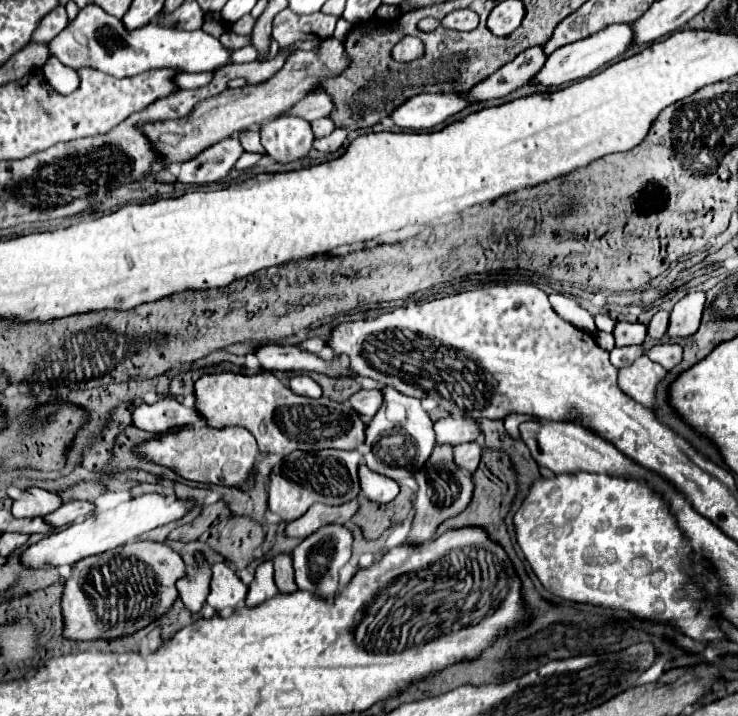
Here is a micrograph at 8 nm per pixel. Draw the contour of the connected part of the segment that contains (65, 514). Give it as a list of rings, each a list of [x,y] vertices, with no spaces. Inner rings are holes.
[[[73,500],[63,504],[59,510],[47,514],[45,522],[49,522],[53,528],[63,528],[67,524],[73,524],[77,520],[87,518],[89,514],[95,512],[95,504],[93,502],[83,502],[83,500]]]

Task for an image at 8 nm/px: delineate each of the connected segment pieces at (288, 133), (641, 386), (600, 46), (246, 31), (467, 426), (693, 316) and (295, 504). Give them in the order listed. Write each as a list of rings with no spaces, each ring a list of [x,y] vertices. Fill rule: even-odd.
[[[279,114],[267,118],[261,126],[261,144],[265,152],[281,164],[305,158],[313,148],[313,140],[311,124],[299,116]]]
[[[643,354],[631,366],[619,368],[619,388],[635,402],[651,408],[655,398],[655,386],[663,376],[665,368]]]
[[[621,22],[621,24],[611,24],[607,26],[605,30],[589,36],[589,38],[583,38],[583,40],[577,40],[573,44],[567,44],[559,50],[555,50],[545,66],[541,68],[541,74],[533,78],[533,82],[541,82],[545,86],[559,86],[559,84],[567,84],[567,82],[575,82],[575,80],[581,80],[585,76],[591,76],[593,72],[597,72],[603,64],[611,62],[613,58],[617,58],[619,54],[625,54],[633,44],[635,44],[635,36],[633,36],[633,22]]]
[[[247,14],[247,16],[243,16],[241,20],[237,20],[237,22],[233,24],[233,30],[235,30],[237,34],[241,34],[241,36],[249,36],[249,34],[251,34],[253,24],[255,24],[255,20]],[[241,28],[243,28],[243,30],[241,30]]]
[[[441,418],[435,422],[435,434],[437,444],[449,444],[457,446],[463,442],[475,442],[481,432],[473,420],[457,420],[457,418]]]
[[[691,292],[683,296],[671,310],[669,334],[671,336],[693,334],[699,328],[703,306],[705,306],[705,292]]]
[[[295,450],[289,456],[281,460],[271,470],[269,476],[269,512],[277,514],[283,522],[297,520],[307,512],[309,506],[321,502],[321,504],[345,504],[361,494],[359,478],[357,478],[357,466],[361,464],[363,456],[357,450],[315,450],[315,452],[303,452]]]

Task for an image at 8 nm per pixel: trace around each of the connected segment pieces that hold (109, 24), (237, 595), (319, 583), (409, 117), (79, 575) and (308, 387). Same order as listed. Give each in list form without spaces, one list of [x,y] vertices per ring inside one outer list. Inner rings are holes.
[[[93,2],[81,8],[77,18],[69,22],[69,30],[61,30],[47,46],[51,56],[55,56],[69,68],[91,66],[115,78],[135,76],[151,68],[179,68],[183,72],[217,70],[231,64],[233,54],[231,48],[223,46],[217,38],[209,36],[203,30],[179,32],[155,26],[153,22],[135,30],[127,30],[119,18],[107,14]]]
[[[219,562],[211,566],[211,584],[207,604],[211,604],[221,616],[231,614],[239,604],[243,604],[247,594],[247,584],[227,566],[227,562]]]
[[[327,524],[309,534],[293,550],[293,568],[297,586],[301,590],[323,594],[323,598],[333,598],[339,590],[339,570],[351,558],[351,544],[353,544],[353,532],[343,524]]]
[[[417,94],[391,112],[391,120],[399,128],[429,130],[449,116],[461,112],[469,102],[461,94]]]
[[[133,540],[131,544],[127,544],[127,550],[125,546],[117,546],[111,552],[87,556],[75,562],[71,566],[71,576],[65,580],[61,600],[65,616],[65,636],[73,640],[93,640],[93,638],[109,640],[145,628],[171,608],[173,600],[177,598],[175,580],[179,580],[185,572],[187,568],[177,552],[173,552],[163,542],[151,542],[151,540]]]
[[[301,374],[301,376],[291,376],[289,378],[289,388],[295,392],[295,394],[301,394],[301,396],[309,396],[309,398],[319,398],[323,392],[321,392],[321,386],[307,374]]]

